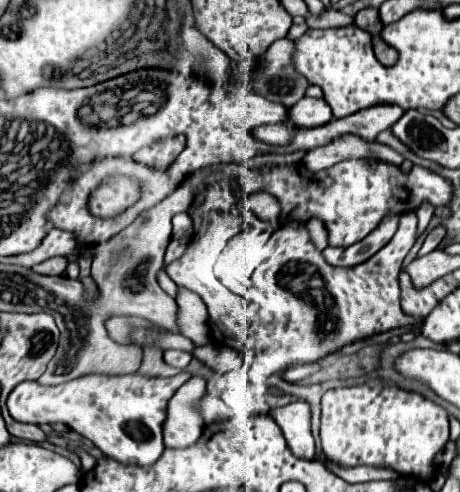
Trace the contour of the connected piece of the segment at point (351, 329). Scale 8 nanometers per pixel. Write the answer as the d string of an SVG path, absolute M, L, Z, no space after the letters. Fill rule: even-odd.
M413 211L402 213L398 231L386 247L382 247L364 265L342 269L326 263L322 253L310 241L308 229L303 223L292 222L282 225L264 245L230 245L230 237L236 237L238 233L244 233L248 229L244 217L232 213L206 213L202 227L194 233L192 241L188 243L188 249L180 259L166 265L166 273L176 285L192 289L200 296L210 315L210 327L224 345L264 353L264 375L270 377L294 363L318 361L326 355L338 353L342 347L350 343L362 341L378 333L386 333L390 329L414 327L414 333L420 333L424 317L408 317L402 311L398 277L402 271L404 257L416 243L417 226L418 219ZM212 273L216 277L224 275L224 283L219 282Z

